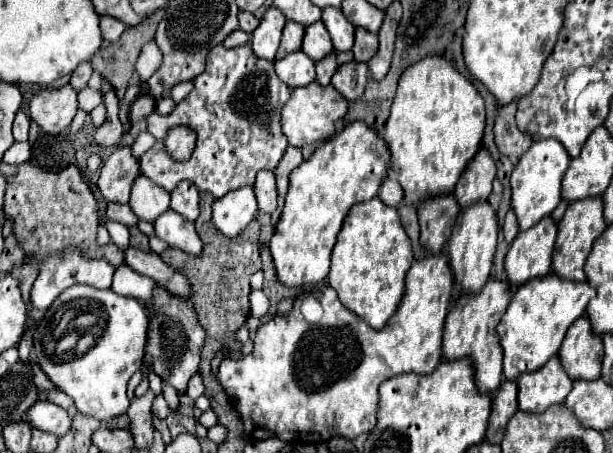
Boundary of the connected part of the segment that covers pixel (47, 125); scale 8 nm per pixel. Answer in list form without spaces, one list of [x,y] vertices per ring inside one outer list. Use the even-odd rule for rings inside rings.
[[[61,86],[57,90],[53,88],[41,88],[37,90],[37,94],[31,98],[31,104],[29,104],[29,116],[31,120],[47,134],[59,134],[61,130],[65,130],[73,116],[77,112],[77,92],[73,90],[73,86]]]

